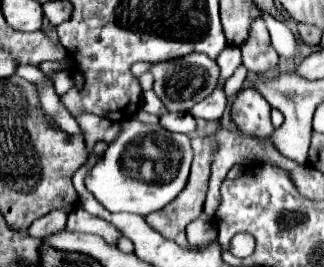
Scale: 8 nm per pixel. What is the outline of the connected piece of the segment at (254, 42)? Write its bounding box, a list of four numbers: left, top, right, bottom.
[240,18,278,72]

